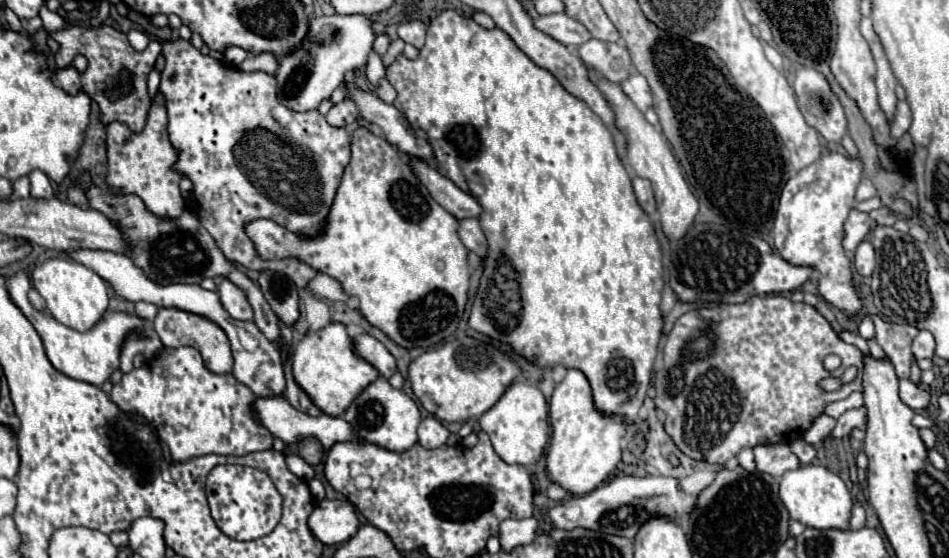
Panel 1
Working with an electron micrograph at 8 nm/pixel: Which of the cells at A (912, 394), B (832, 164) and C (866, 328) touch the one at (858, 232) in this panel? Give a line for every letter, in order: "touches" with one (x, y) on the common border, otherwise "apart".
A: apart
B: touches (843, 234)
C: apart

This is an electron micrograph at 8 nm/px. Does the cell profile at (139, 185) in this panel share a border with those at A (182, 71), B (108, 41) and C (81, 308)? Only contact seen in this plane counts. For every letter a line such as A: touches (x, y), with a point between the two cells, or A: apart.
A: touches (168, 134)
B: touches (128, 126)
C: apart

